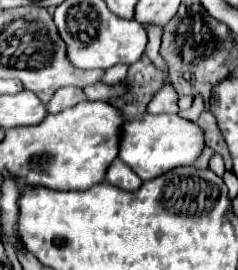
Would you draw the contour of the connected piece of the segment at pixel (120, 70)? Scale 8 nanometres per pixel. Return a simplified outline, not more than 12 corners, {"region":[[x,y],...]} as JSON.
{"region":[[117,64],[105,72],[101,82],[117,84],[127,76],[129,66]]}

